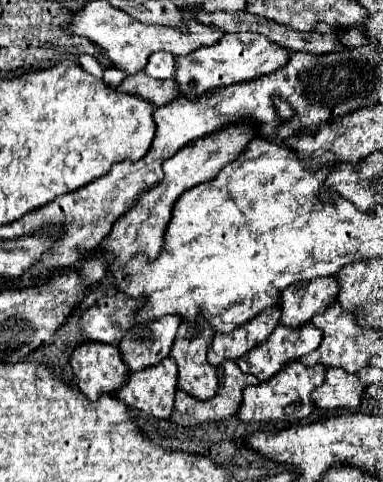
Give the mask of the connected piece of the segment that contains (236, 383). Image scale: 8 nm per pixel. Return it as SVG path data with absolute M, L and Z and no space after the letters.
M227 360L223 362L221 390L217 392L217 396L209 400L199 400L183 390L177 390L171 420L179 426L193 426L201 422L217 422L231 418L233 414L237 414L241 406L241 392L249 384L259 384L259 378L243 374L235 360Z

